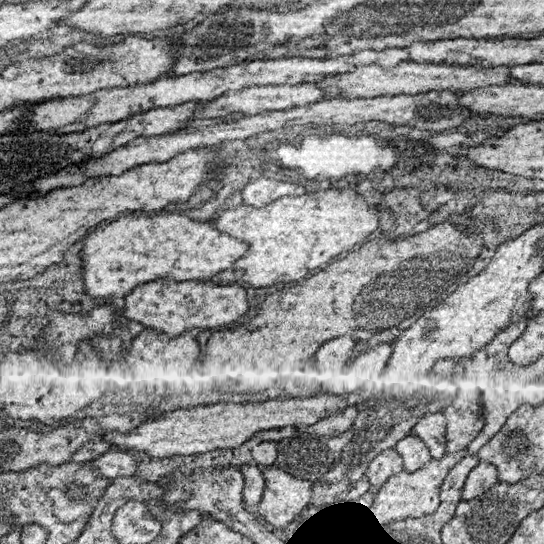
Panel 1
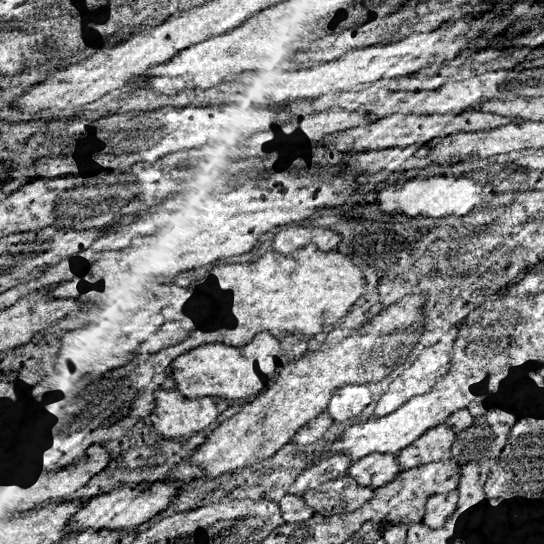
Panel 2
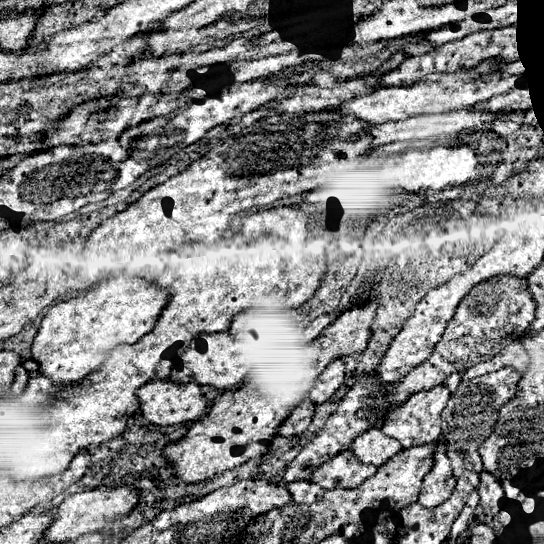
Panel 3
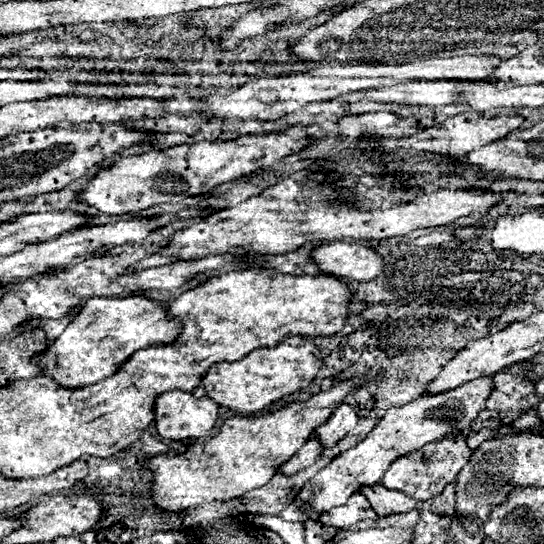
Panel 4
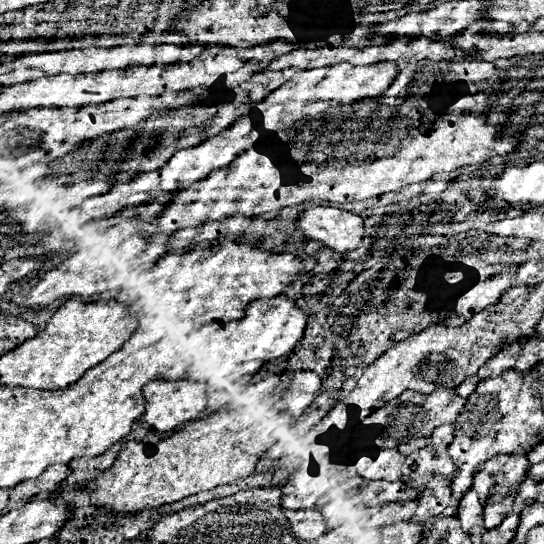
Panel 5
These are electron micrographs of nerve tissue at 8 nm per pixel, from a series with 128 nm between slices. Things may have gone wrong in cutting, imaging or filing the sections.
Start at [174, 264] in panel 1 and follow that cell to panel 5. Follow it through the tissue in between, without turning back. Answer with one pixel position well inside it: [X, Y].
[80, 336]

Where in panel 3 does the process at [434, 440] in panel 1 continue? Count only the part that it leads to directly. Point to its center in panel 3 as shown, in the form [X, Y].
[417, 422]

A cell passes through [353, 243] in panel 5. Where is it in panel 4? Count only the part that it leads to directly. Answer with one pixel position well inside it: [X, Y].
[349, 260]

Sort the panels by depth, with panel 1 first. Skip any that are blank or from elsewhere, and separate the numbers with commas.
1, 2, 3, 4, 5

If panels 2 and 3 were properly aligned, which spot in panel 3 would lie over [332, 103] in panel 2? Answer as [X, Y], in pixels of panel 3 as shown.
[284, 84]

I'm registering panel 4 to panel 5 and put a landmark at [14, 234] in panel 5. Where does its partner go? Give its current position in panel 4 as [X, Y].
[37, 236]

